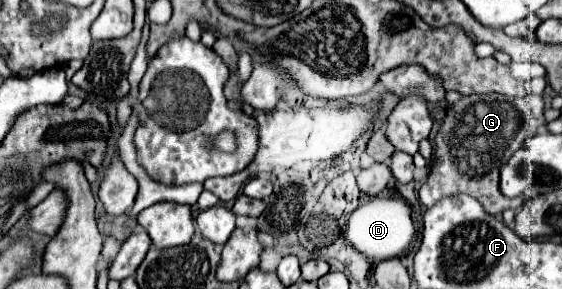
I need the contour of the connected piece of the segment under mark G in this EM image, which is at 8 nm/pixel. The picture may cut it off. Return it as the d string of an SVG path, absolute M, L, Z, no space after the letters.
M499 93L489 95L469 95L463 97L457 105L447 109L445 121L435 137L435 161L429 173L429 179L419 189L421 203L429 209L437 201L449 195L465 193L475 197L485 211L499 215L505 209L519 209L523 197L505 199L499 191L499 169L509 161L513 151L521 149L527 137L537 133L537 127L543 123L543 97L529 93L523 99L505 97Z

